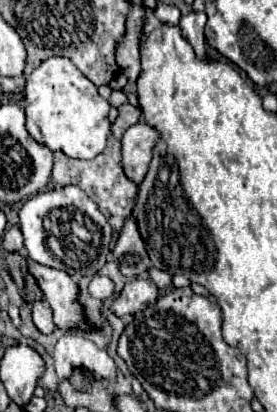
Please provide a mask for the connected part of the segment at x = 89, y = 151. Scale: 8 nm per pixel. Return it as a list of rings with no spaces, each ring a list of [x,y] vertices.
[[[66,57],[46,59],[26,81],[26,129],[50,151],[62,151],[74,159],[94,159],[110,137],[110,103],[100,97],[96,85]]]

